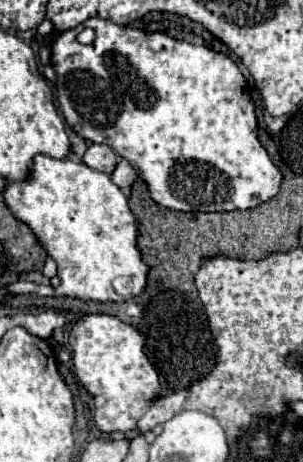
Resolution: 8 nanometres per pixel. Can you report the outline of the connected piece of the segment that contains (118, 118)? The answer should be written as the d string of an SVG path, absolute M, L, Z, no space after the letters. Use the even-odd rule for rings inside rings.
M93 17L93 19L87 19L85 23L77 25L75 29L63 31L57 37L57 41L53 43L53 51L51 51L51 65L57 73L57 83L55 83L57 101L59 101L59 107L65 115L67 123L85 141L109 145L117 155L127 159L135 167L139 177L147 183L151 199L155 203L159 203L161 207L169 207L169 209L175 209L175 211L235 211L235 209L245 211L245 209L257 207L257 205L261 205L261 203L265 203L265 201L269 201L271 197L277 195L279 185L281 185L281 173L273 165L267 151L261 147L261 143L257 139L257 117L255 117L253 101L247 93L247 81L241 75L241 71L237 69L237 65L227 55L217 53L217 51L207 49L207 47L201 47L201 45L191 45L187 41L177 41L177 39L173 39L165 33L121 27L121 25L115 25L107 19ZM85 27L91 27L95 31L95 41L91 45L81 45L75 39L77 33L83 31Z

